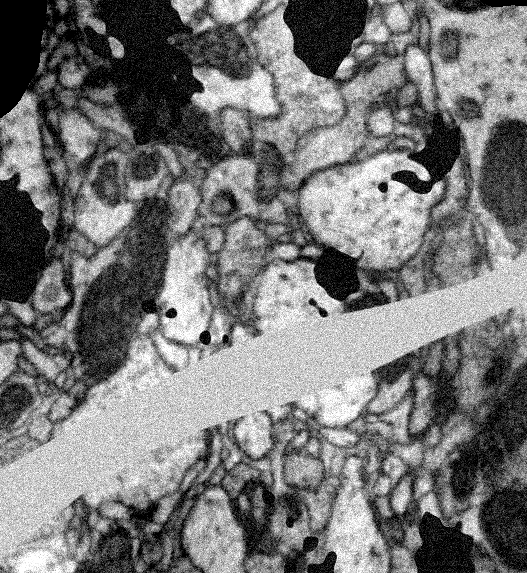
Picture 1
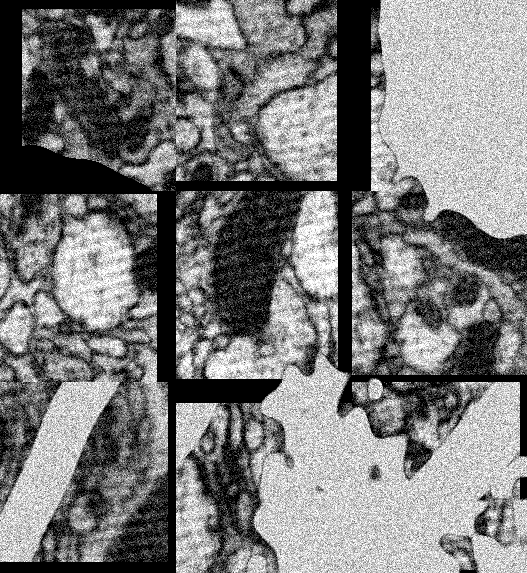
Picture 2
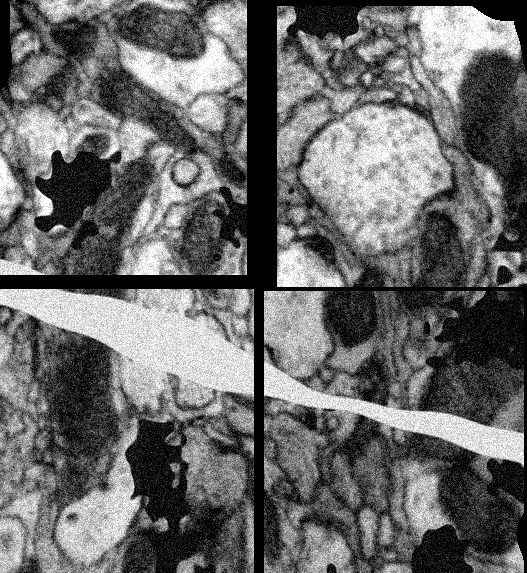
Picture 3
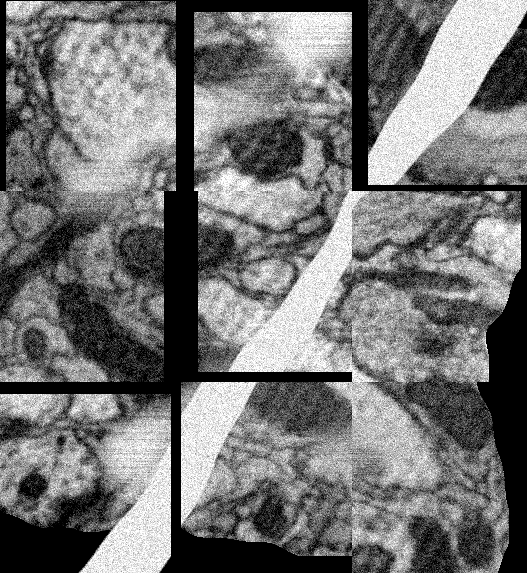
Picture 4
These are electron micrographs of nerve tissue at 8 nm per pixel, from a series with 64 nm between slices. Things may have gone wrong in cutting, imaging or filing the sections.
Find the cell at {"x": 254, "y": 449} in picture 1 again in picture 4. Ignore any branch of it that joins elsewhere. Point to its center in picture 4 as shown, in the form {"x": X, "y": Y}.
{"x": 275, "y": 275}

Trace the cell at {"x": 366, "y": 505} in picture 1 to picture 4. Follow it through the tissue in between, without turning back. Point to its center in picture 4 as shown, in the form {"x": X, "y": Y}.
{"x": 515, "y": 242}

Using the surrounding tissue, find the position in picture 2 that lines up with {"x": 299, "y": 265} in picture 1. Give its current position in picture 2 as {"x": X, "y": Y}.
{"x": 89, "y": 214}

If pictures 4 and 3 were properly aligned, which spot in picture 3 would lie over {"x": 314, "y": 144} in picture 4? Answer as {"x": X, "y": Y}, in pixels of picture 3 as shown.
{"x": 367, "y": 363}

